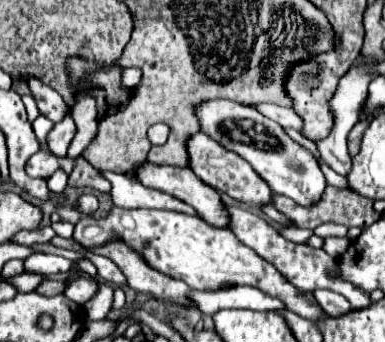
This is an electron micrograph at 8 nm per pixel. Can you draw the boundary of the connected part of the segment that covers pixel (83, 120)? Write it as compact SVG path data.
M79 94L79 102L73 106L71 116L75 120L77 132L75 132L75 138L71 140L67 156L75 158L83 152L83 148L89 144L89 140L93 140L93 136L97 132L99 122L95 118L95 100L91 100L91 96Z

